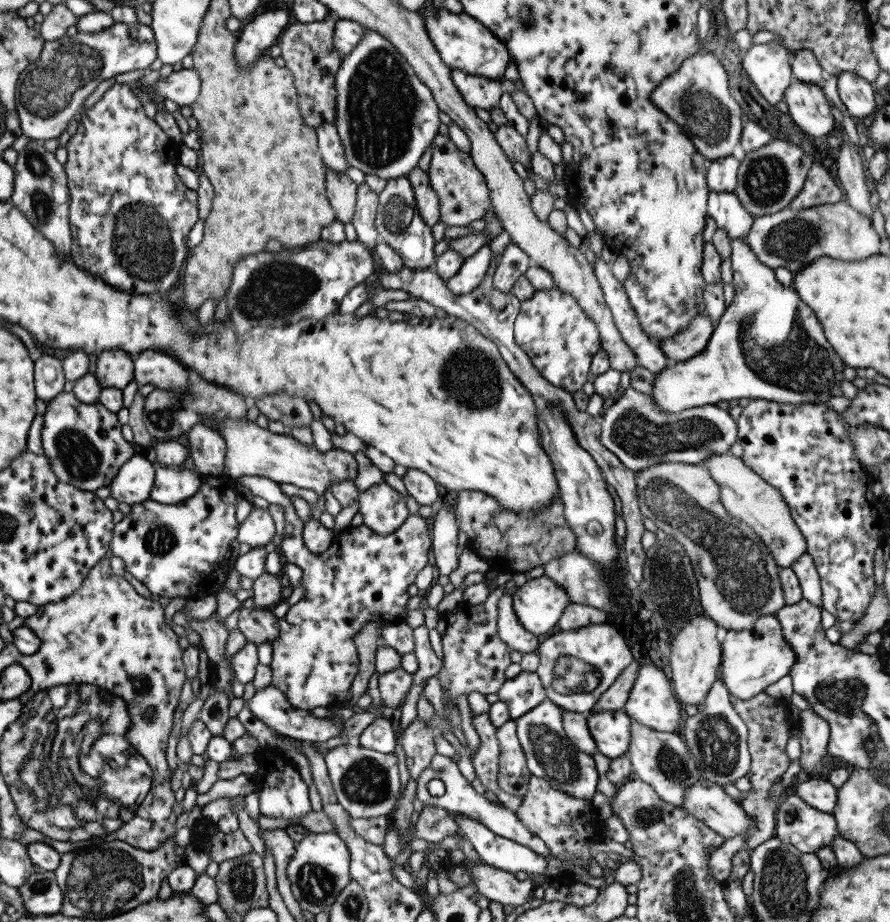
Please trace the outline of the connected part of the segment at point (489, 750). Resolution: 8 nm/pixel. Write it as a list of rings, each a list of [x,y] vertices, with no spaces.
[[[488,713],[472,714],[471,724],[479,737],[479,745],[475,753],[469,753],[469,760],[477,780],[485,791],[492,792],[502,806],[515,812],[521,805],[521,798],[501,792],[496,781],[498,773],[498,754],[500,753],[496,739],[496,726],[490,723]]]

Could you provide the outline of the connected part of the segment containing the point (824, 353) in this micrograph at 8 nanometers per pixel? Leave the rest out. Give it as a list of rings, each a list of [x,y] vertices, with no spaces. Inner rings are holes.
[[[742,236],[741,238],[731,238],[730,247],[730,262],[732,268],[731,284],[733,287],[733,297],[731,302],[727,307],[725,307],[723,314],[721,314],[720,321],[717,322],[711,336],[708,338],[708,343],[699,354],[688,358],[686,361],[671,363],[661,369],[658,373],[654,374],[653,387],[650,394],[652,402],[656,404],[656,407],[659,410],[666,412],[667,414],[675,414],[676,412],[680,413],[682,410],[687,410],[695,406],[715,405],[719,400],[728,401],[732,398],[748,398],[749,400],[763,399],[766,401],[786,403],[823,403],[824,405],[829,406],[827,399],[830,396],[841,396],[841,392],[839,392],[839,382],[843,380],[843,378],[841,378],[843,361],[839,356],[837,356],[836,352],[831,350],[831,346],[825,342],[822,326],[815,317],[815,314],[813,314],[813,309],[809,308],[804,302],[801,302],[801,299],[791,287],[781,286],[779,282],[776,281],[773,269],[765,266],[762,262],[757,260],[755,254],[751,252],[750,246],[747,246],[745,236]]]

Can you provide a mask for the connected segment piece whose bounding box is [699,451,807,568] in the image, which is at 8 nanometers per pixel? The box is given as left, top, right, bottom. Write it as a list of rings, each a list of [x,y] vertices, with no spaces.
[[[725,451],[723,454],[711,455],[703,459],[699,465],[704,467],[718,486],[719,500],[725,512],[757,534],[777,566],[787,568],[801,554],[807,552],[803,534],[795,527],[789,507],[780,497],[779,491],[755,474],[755,471],[751,470],[741,457],[735,457],[729,451]]]

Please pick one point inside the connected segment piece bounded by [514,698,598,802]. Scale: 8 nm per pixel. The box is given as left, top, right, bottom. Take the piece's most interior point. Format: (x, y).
(550, 755)

